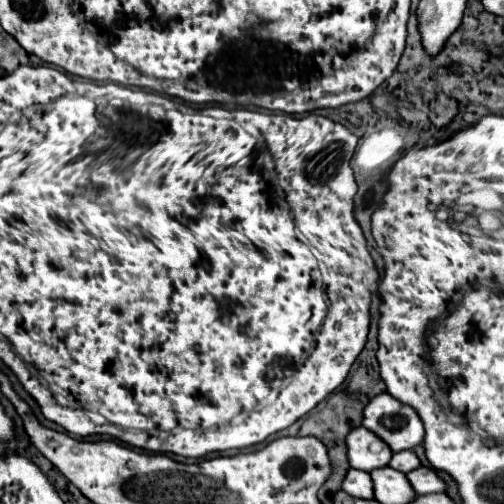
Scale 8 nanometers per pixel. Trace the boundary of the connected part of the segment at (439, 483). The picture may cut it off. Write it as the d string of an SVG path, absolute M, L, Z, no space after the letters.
M420 466L414 472L406 474L412 488L420 494L434 494L434 492L446 492L446 482L438 476L436 470Z

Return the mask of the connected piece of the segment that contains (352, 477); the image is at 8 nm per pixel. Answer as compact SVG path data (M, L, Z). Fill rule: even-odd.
M350 470L344 478L342 490L354 498L372 498L372 478L368 476L368 472Z

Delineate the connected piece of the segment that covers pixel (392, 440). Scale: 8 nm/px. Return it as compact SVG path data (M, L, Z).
M388 392L370 400L364 408L362 426L378 434L392 452L412 450L424 442L424 422L416 416L416 410L388 396Z

